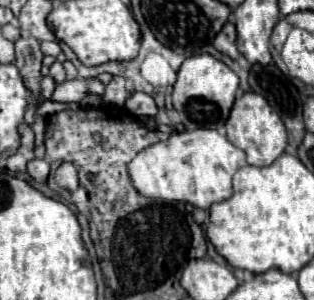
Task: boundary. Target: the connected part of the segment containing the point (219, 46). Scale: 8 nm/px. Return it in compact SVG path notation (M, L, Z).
M225 23L225 27L217 33L217 37L215 37L215 49L217 51L221 51L221 53L225 53L225 55L229 55L231 59L239 59L241 57L241 53L237 51L237 45L235 45L235 39L237 39L237 35L235 35L235 25L233 23Z

